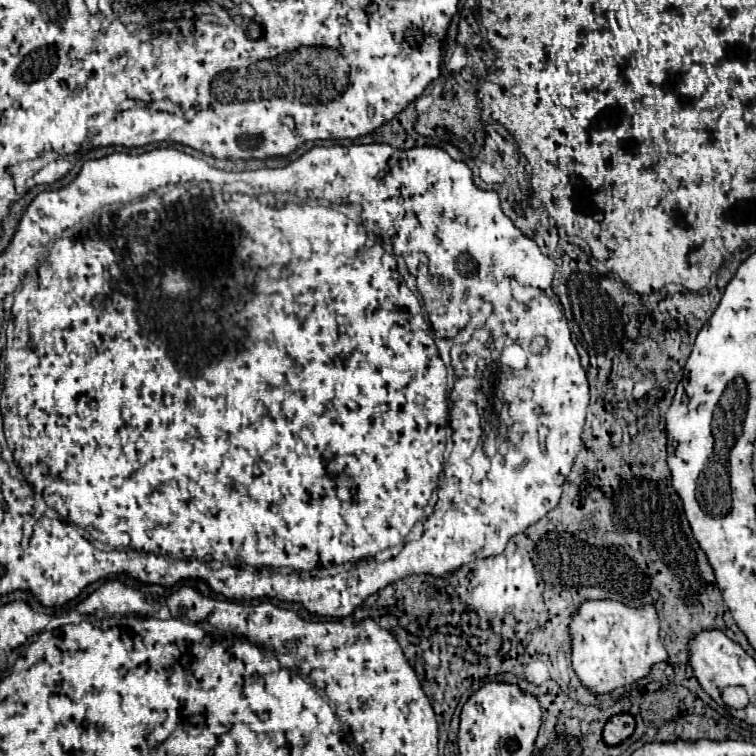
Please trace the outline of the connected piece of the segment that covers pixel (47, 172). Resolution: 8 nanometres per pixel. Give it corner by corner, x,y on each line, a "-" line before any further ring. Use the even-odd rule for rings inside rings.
68,160
48,162
48,164
42,166
32,178
26,180
26,186
32,188
32,186
36,186
36,184
54,184
54,182
60,180
70,168
72,168
72,164
68,164

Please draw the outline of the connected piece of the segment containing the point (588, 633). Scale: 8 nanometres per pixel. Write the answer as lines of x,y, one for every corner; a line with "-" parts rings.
588,600
580,604
572,624
572,666
586,688
596,694
630,686
650,672
656,662
668,660
658,638
658,614
654,606
628,608
612,600

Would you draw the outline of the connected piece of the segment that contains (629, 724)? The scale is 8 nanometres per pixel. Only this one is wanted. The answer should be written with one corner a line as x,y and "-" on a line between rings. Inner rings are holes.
622,712
622,714
616,714
608,720
608,724
604,726
604,740
606,744
610,746
616,746
620,742
624,742
628,736
632,736
634,732
634,716
628,714
628,712

